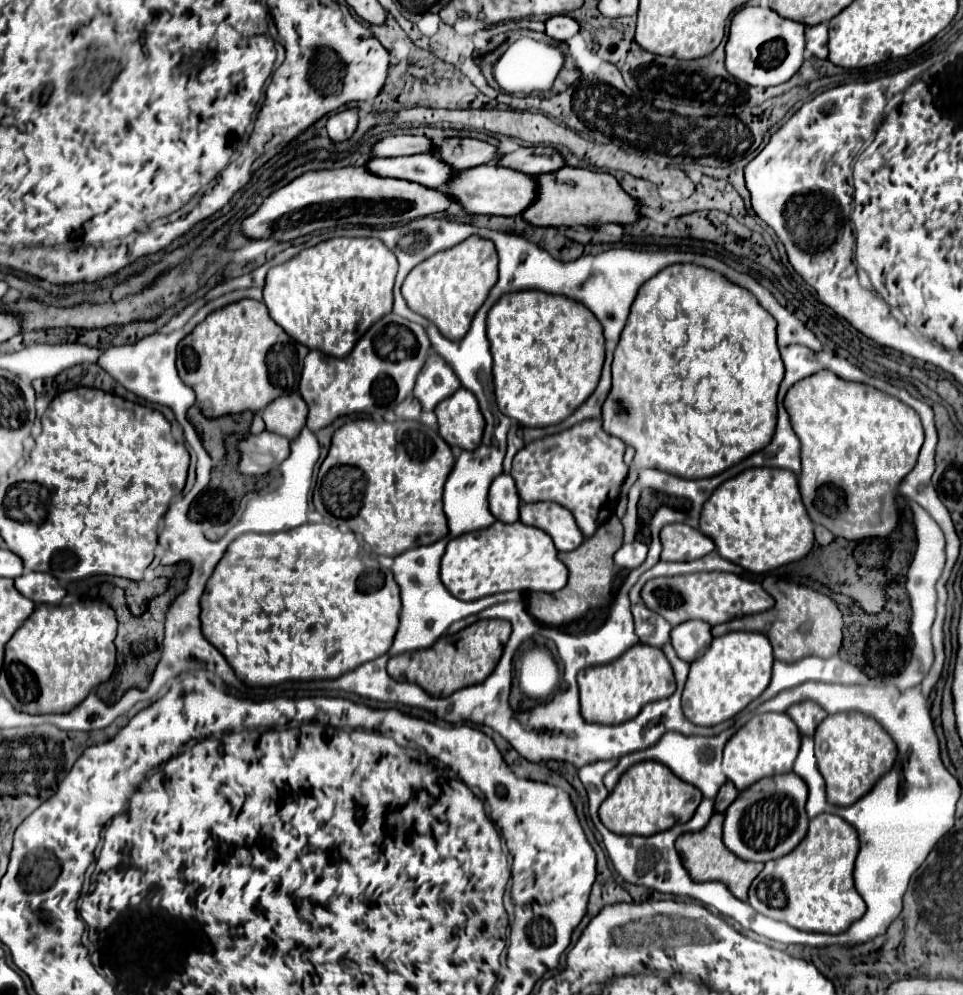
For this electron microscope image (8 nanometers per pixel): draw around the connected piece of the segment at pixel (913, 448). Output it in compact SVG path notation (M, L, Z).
M819 371L815 377L807 377L807 379L799 381L799 385L793 385L787 391L787 397L785 397L785 409L787 409L789 417L791 417L793 431L797 433L797 437L801 441L801 465L803 465L803 471L799 475L799 489L801 489L801 495L803 495L803 505L805 505L811 521L817 523L817 525L827 527L837 537L845 537L849 541L867 539L867 537L887 537L897 527L897 521L899 521L897 505L895 505L895 491L897 491L899 483L905 479L905 475L915 467L917 457L919 457L919 449L923 445L923 427L921 427L919 415L909 405L903 405L903 401L899 401L899 399L895 399L895 397L891 397L887 393L883 393L883 391L879 391L875 387L867 387L863 383L843 381L843 379L835 377L835 373L831 373L831 371Z

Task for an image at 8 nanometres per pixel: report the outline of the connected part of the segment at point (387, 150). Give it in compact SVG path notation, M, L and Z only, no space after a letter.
M395 135L385 137L379 141L373 149L377 157L397 157L397 155L417 155L417 153L433 153L437 149L437 143L427 137L415 137L415 135Z

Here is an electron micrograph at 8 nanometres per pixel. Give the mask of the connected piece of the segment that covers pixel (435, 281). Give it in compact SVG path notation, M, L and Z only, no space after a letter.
M469 237L467 241L419 263L405 279L401 291L415 313L429 319L443 337L459 341L467 335L477 309L485 303L489 289L497 283L497 251L493 241Z

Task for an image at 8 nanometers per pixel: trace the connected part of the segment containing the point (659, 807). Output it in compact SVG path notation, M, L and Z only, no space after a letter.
M641 761L627 769L615 789L599 807L599 817L609 831L619 835L653 835L667 831L677 823L685 823L693 817L703 795L697 787L681 781L663 763Z

